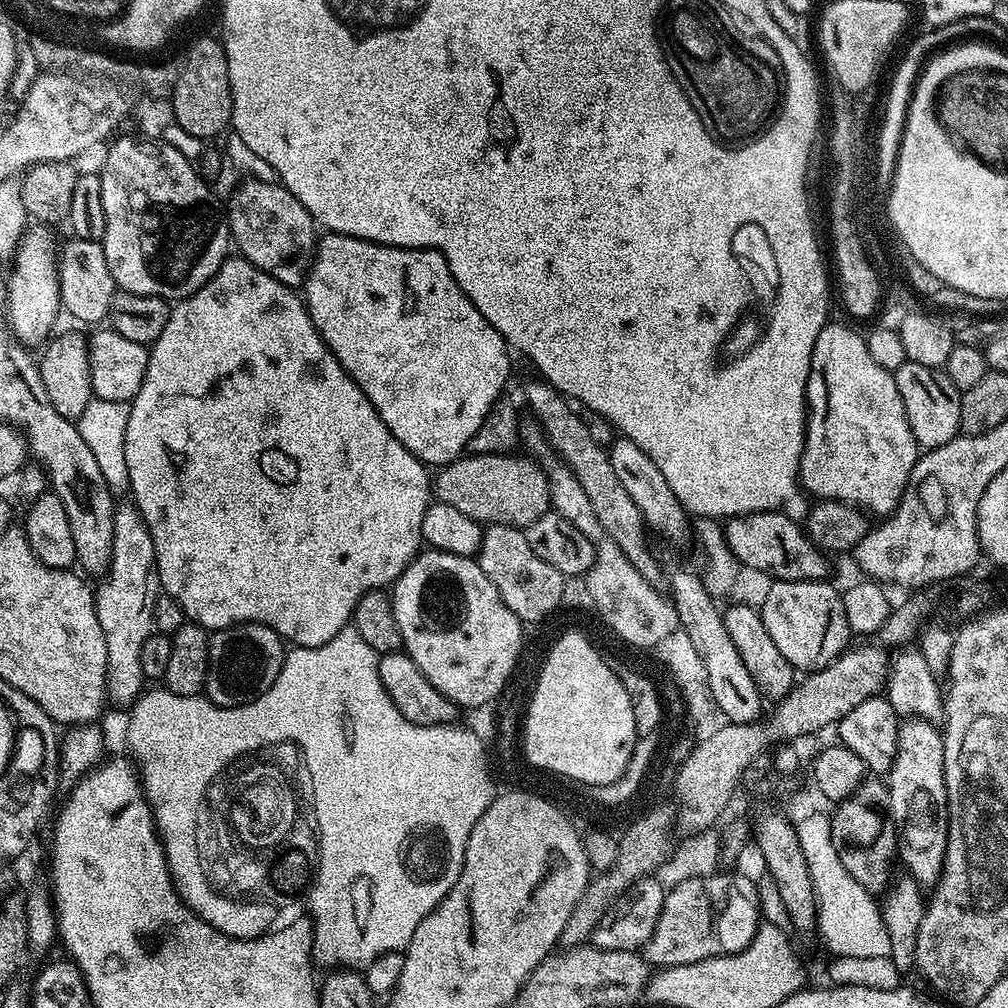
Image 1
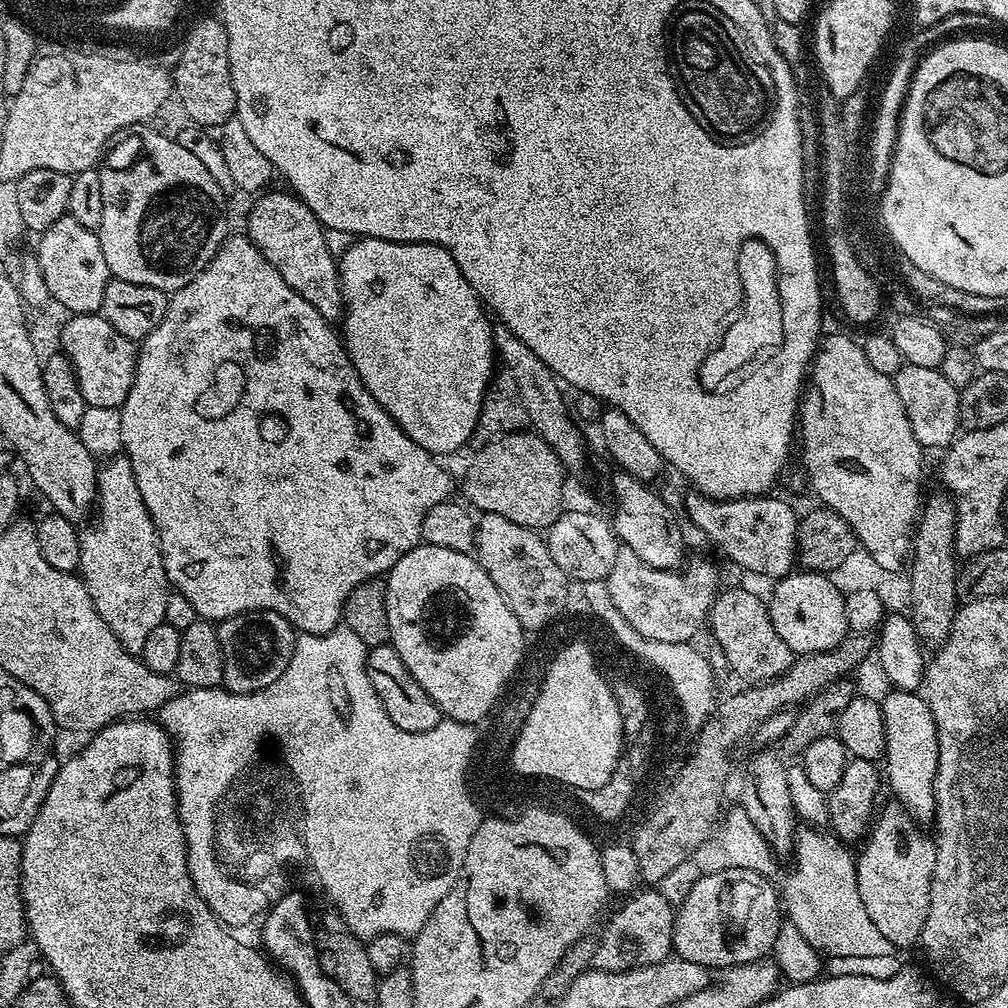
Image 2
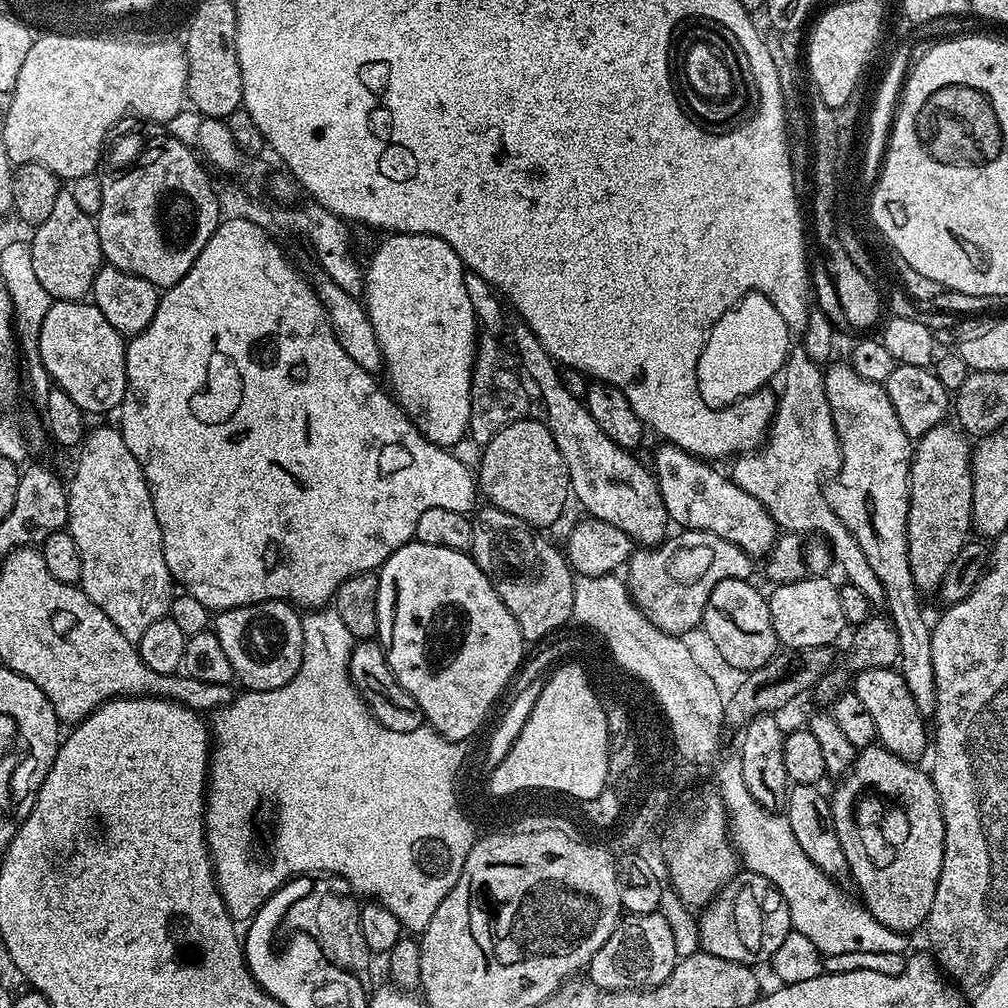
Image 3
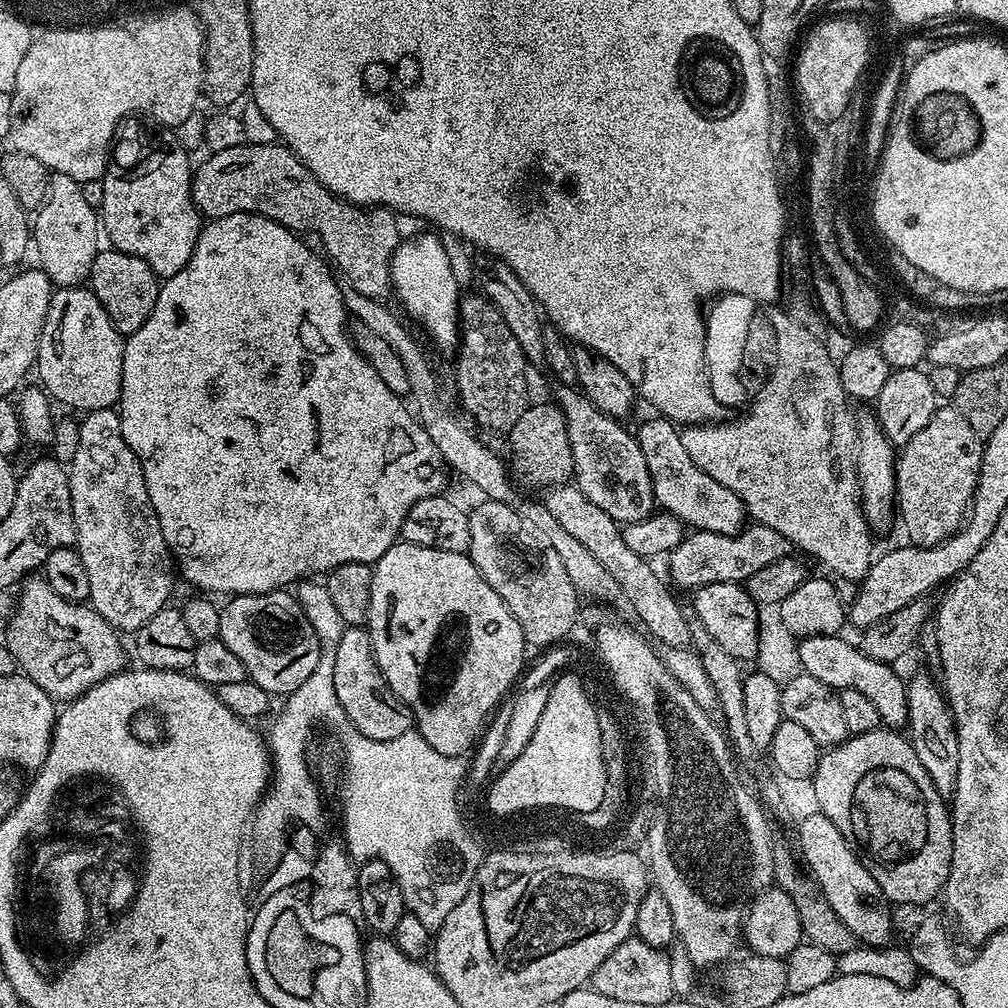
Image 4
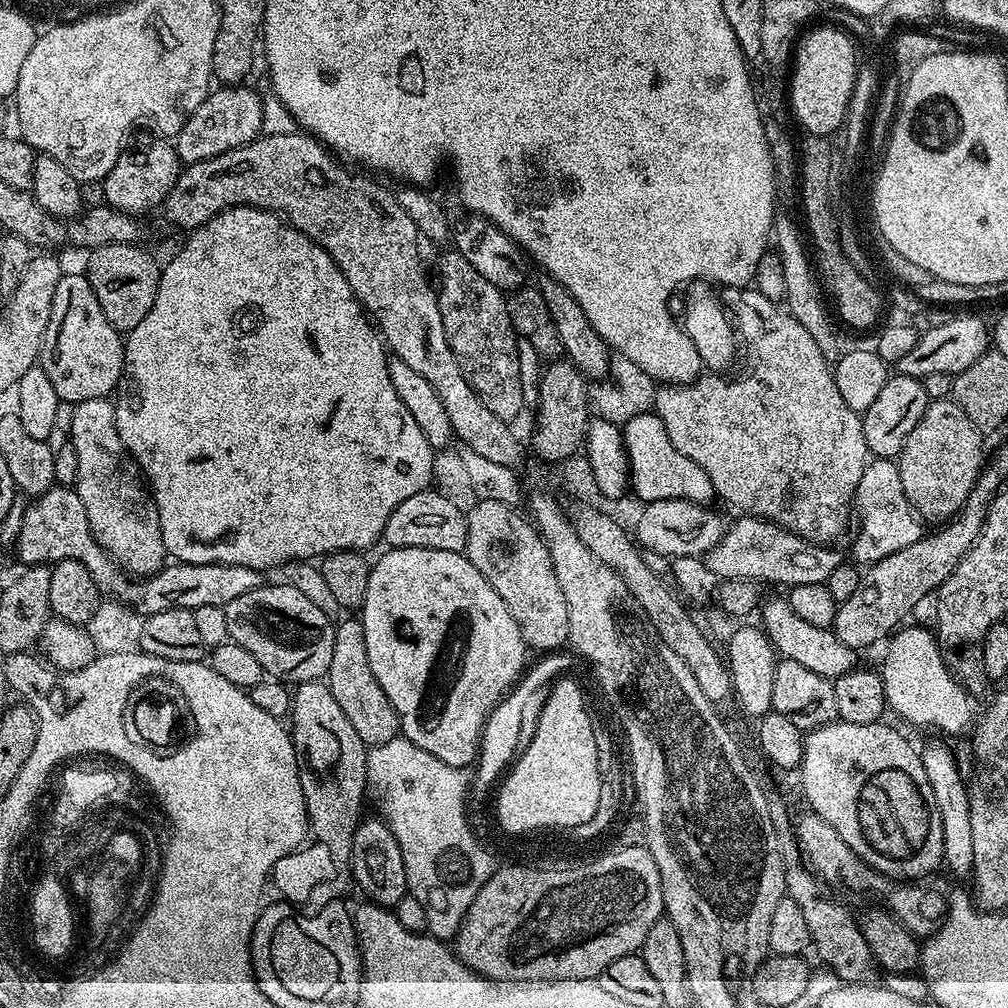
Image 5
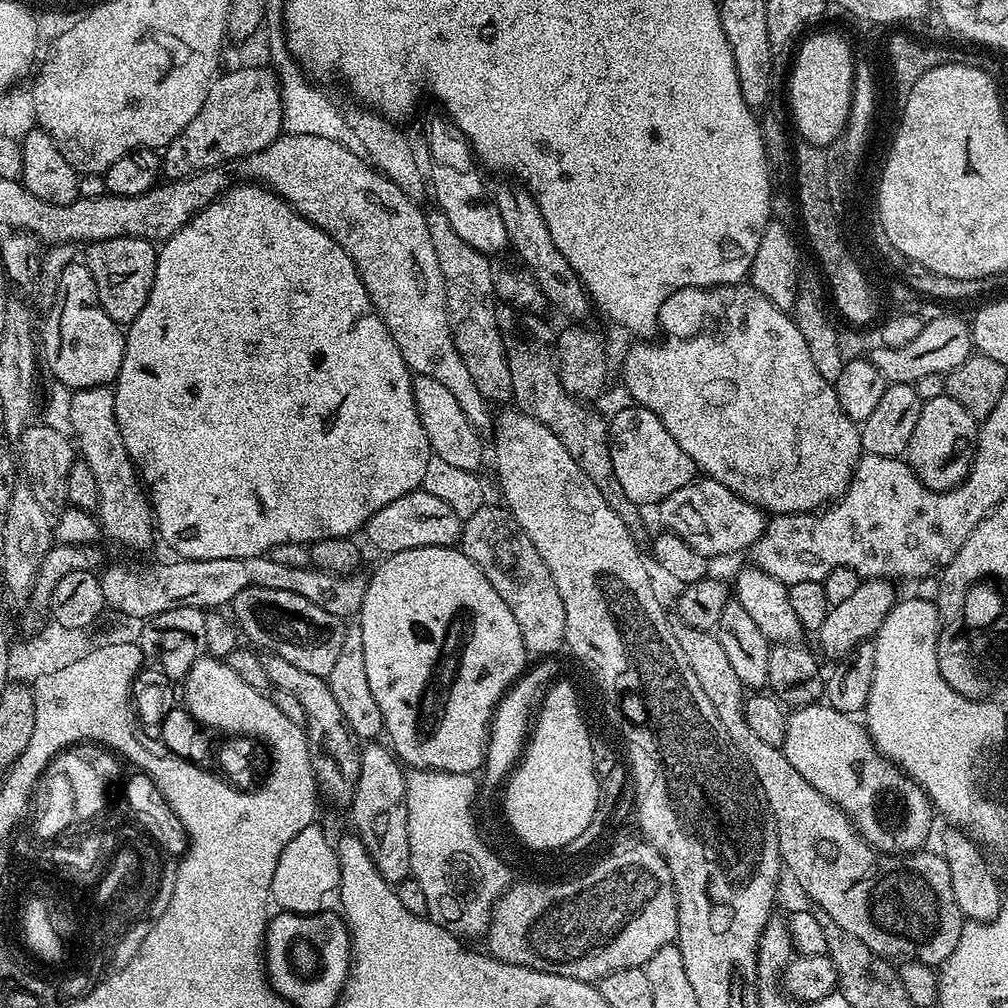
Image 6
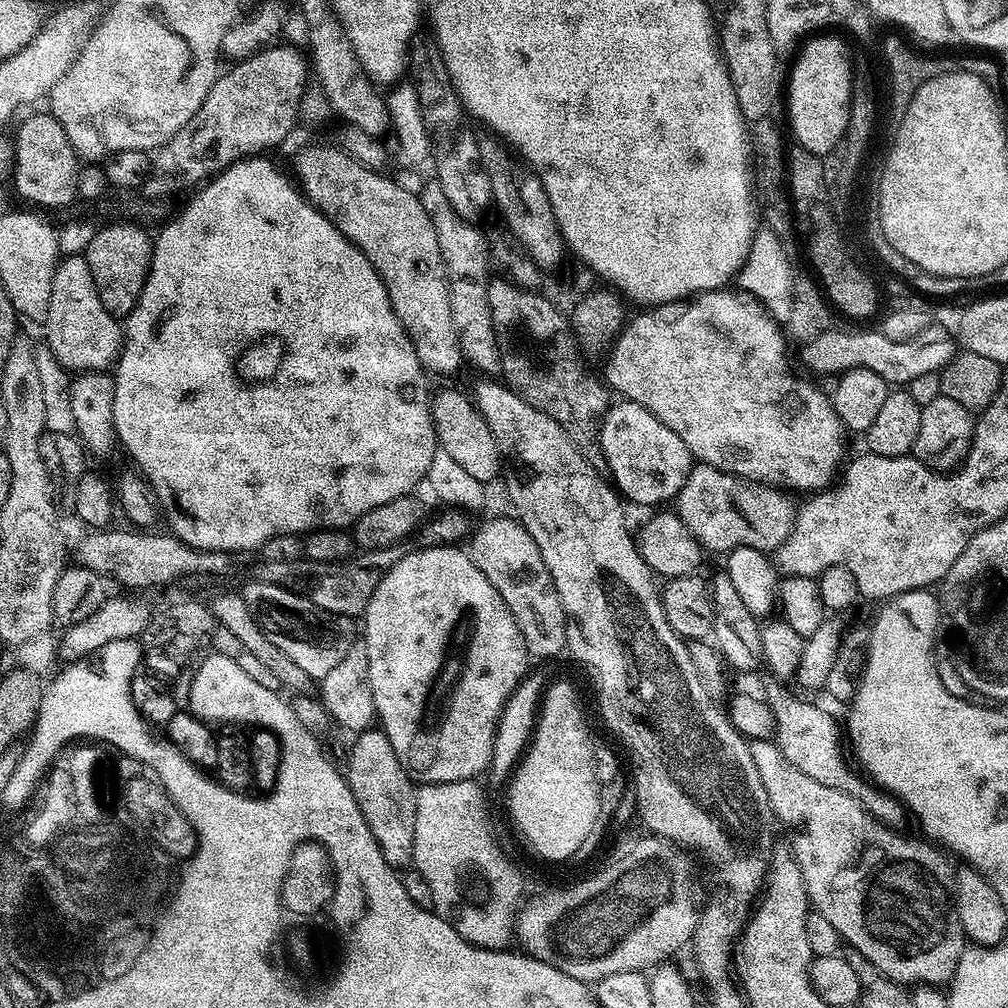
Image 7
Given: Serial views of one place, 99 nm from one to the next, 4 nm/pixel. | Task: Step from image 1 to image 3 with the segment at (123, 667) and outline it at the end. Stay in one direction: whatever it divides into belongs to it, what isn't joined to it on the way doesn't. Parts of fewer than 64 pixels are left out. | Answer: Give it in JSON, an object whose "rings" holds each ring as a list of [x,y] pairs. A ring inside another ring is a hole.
{"rings":[[[116,426],[96,428],[93,432],[91,429],[75,456],[76,473],[72,476],[72,484],[70,480],[67,485],[66,530],[74,538],[74,546],[78,546],[78,554],[82,558],[79,587],[83,588],[90,602],[94,602],[94,606],[98,606],[98,610],[102,610],[102,614],[106,614],[106,618],[126,634],[128,640],[138,642],[153,622],[169,615],[174,595],[174,581],[164,557],[162,530],[158,526],[158,514],[154,514],[154,502],[144,480],[144,471],[138,458],[130,454]]]}

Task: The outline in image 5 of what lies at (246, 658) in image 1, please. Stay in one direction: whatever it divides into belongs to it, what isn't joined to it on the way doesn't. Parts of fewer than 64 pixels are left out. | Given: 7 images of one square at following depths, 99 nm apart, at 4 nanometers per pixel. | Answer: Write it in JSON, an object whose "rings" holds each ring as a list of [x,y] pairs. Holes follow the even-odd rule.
{"rings":[[[283,582],[265,583],[263,588],[255,588],[242,598],[234,598],[234,602],[224,605],[226,614],[226,626],[228,627],[228,638],[250,650],[258,662],[262,662],[265,673],[269,677],[287,682],[289,685],[305,684],[311,680],[323,681],[330,670],[330,657],[334,655],[334,630],[336,624],[333,617],[327,616],[306,594],[294,590],[294,586]]]}

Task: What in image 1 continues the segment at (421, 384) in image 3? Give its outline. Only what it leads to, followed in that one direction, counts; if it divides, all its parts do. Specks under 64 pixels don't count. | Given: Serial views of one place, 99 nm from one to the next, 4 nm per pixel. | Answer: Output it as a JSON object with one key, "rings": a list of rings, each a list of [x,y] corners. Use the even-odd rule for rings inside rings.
{"rings":[[[328,232],[317,239],[314,259],[302,285],[302,299],[308,306],[308,313],[318,334],[324,339],[334,358],[338,358],[338,362],[362,390],[362,394],[370,398],[374,410],[378,410],[390,434],[394,434],[394,438],[398,438],[398,442],[402,442],[402,446],[406,446],[410,454],[414,454],[425,466],[443,466],[465,455],[470,438],[474,438],[478,426],[482,426],[490,406],[494,406],[494,402],[501,399],[503,392],[500,391],[508,384],[508,371],[512,368],[512,360],[508,357],[510,349],[502,334],[498,334],[498,330],[494,330],[494,326],[490,326],[490,322],[482,318],[474,302],[470,302],[442,253],[434,248],[391,248],[385,244],[359,240],[341,232]]]}

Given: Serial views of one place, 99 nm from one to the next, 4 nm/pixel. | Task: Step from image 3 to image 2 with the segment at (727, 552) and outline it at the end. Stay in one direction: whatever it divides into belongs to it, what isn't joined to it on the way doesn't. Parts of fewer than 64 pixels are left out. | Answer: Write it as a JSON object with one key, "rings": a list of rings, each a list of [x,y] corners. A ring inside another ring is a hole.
{"rings":[[[623,546],[618,550],[606,581],[610,602],[614,602],[618,614],[622,614],[622,618],[642,634],[642,638],[686,644],[695,641],[700,627],[705,627],[708,613],[712,611],[712,601],[721,587],[720,576],[710,561],[691,560],[686,564],[688,572],[684,572],[646,566],[634,550]]]}

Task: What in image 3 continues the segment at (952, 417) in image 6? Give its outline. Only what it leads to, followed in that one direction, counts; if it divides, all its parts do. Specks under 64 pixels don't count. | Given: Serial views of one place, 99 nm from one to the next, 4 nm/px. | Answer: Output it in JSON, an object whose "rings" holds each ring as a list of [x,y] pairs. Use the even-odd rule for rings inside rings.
{"rings":[[[955,423],[934,426],[915,441],[910,466],[908,561],[917,592],[936,594],[954,558],[973,535],[972,454],[969,437]]]}

